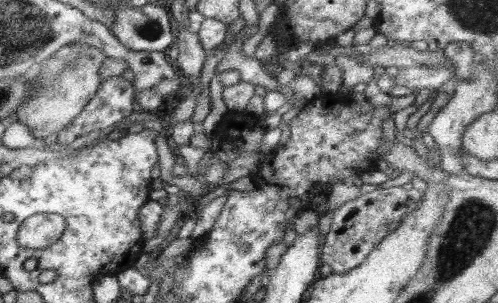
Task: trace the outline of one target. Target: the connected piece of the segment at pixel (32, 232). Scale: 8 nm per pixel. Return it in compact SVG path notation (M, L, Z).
M37 214L28 217L18 229L17 242L21 248L39 250L61 240L66 221L59 214Z

